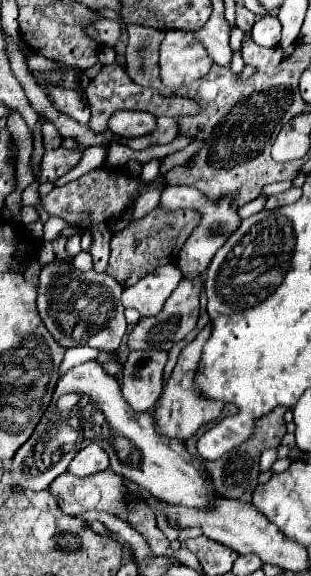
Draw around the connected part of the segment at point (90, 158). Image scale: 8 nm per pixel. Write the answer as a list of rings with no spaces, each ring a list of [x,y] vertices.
[[[99,145],[99,147],[89,147],[89,149],[85,149],[85,151],[83,151],[81,161],[79,161],[79,163],[69,171],[69,173],[65,173],[63,177],[59,177],[59,179],[53,183],[53,187],[67,185],[67,183],[71,183],[71,181],[79,179],[81,175],[85,175],[87,171],[101,167],[103,157],[105,157],[105,147],[101,147],[101,145]]]

